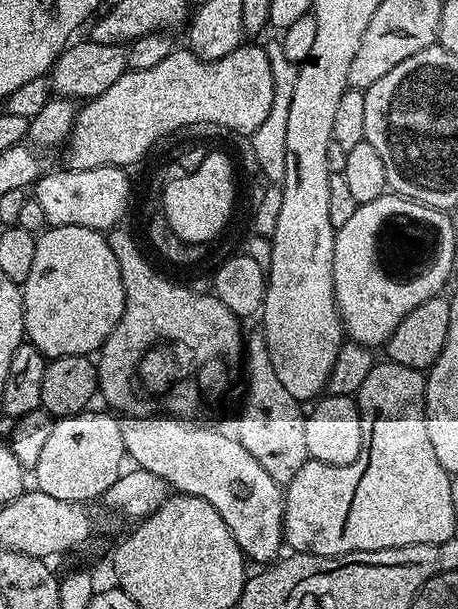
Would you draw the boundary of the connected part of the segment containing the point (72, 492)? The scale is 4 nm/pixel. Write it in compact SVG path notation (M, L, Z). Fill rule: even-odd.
M110 412L90 413L57 419L34 465L32 478L38 481L37 489L56 496L56 500L93 503L93 498L101 499L123 473L126 449L121 421Z

